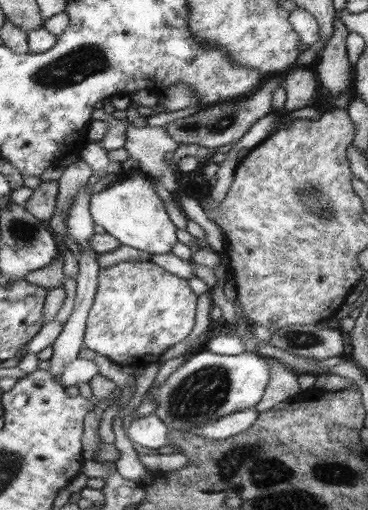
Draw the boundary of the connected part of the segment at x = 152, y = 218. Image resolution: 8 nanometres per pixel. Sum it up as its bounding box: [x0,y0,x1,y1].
[88,169,177,255]

